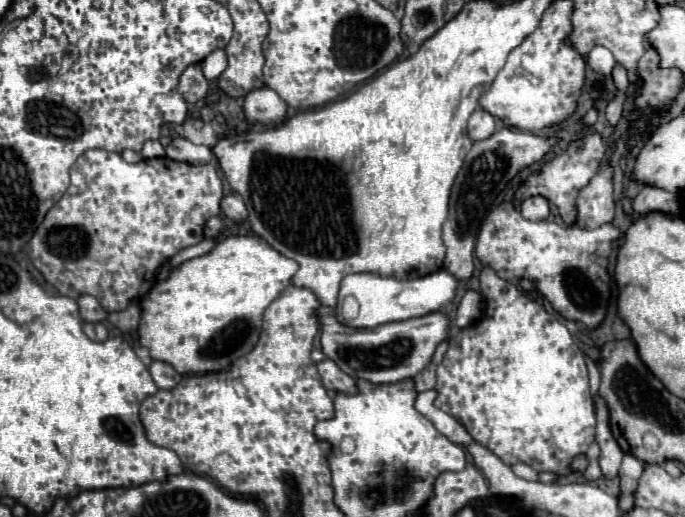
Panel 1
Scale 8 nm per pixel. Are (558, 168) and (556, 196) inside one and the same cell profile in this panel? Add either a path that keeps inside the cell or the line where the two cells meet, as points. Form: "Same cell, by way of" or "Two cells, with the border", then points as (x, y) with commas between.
Same cell, by way of (555, 182)

